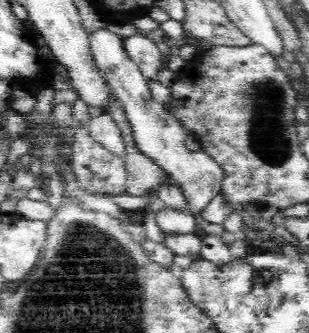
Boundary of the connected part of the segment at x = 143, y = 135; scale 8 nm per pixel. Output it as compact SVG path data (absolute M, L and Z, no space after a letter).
M107 28L96 30L89 35L89 44L92 45L92 55L96 60L96 67L104 71L104 81L112 86L112 93L119 99L119 103L125 111L125 116L132 127L132 136L136 149L152 159L160 166L173 182L184 193L188 199L188 209L195 218L201 215L202 211L222 191L224 170L216 161L204 154L201 150L189 151L185 145L188 132L184 126L168 113L165 106L154 101L151 96L151 88L146 77L136 62L132 61L124 49L124 39L113 34Z

